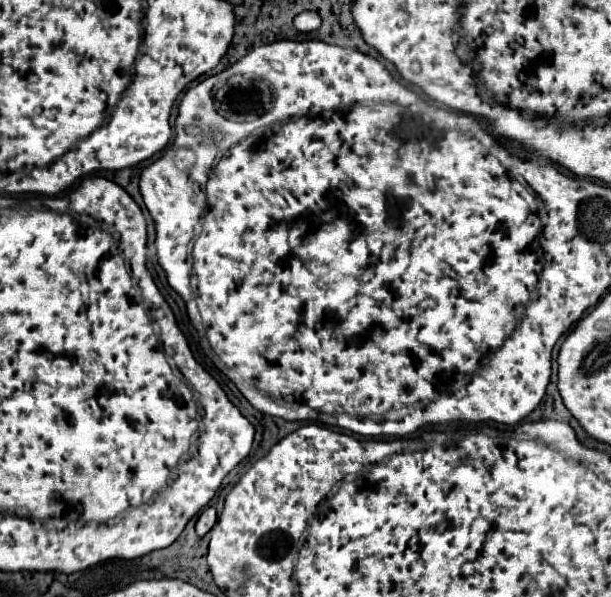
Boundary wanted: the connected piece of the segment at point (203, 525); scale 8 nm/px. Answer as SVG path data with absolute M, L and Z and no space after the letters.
M213 506L205 508L203 514L201 514L199 520L197 520L197 534L199 534L199 536L205 536L205 534L215 526L215 522L217 522L217 512L215 512L215 508L213 508Z

